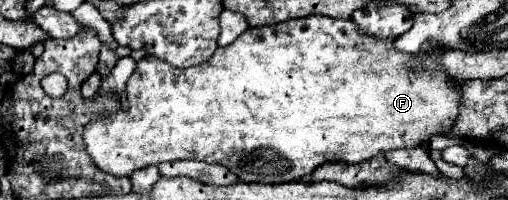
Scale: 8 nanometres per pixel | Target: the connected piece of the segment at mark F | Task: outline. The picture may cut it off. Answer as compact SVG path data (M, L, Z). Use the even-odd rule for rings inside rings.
M307 16L307 18L297 18L297 20L287 20L281 24L271 24L265 28L249 28L243 32L229 48L217 48L213 56L191 68L173 68L171 64L157 60L155 56L145 56L137 62L137 68L126 83L125 95L129 103L129 108L119 108L115 114L105 114L103 118L93 116L93 120L87 124L83 132L85 140L85 150L89 152L93 164L97 168L113 174L113 176L131 176L135 170L141 170L151 164L161 164L167 160L205 160L211 164L223 164L227 166L233 174L237 174L243 182L261 182L261 184L281 184L281 182L293 182L303 176L309 176L313 168L327 160L343 160L349 164L357 164L363 160L369 160L377 156L379 152L389 152L395 148L413 148L421 146L429 136L445 132L453 120L459 114L459 94L457 94L457 84L449 80L443 72L413 72L409 68L409 62L413 58L423 58L431 52L439 52L439 48L433 48L433 44L423 46L425 52L419 56L409 56L403 52L397 52L393 48L393 40L375 40L371 36L361 36L357 32L357 26L353 20L339 20L339 18L329 18L329 16Z

